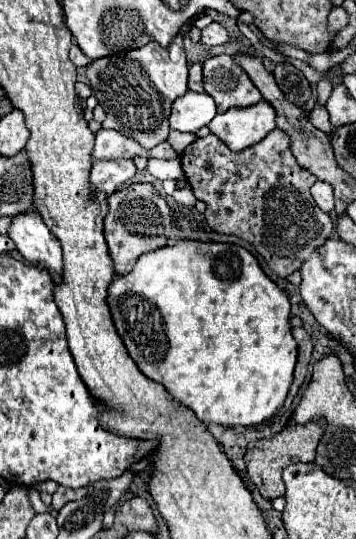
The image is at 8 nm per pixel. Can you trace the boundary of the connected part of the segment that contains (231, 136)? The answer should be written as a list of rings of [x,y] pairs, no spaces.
[[[260,101],[244,109],[228,109],[222,115],[216,115],[208,129],[232,151],[242,151],[250,145],[262,141],[274,127],[276,113],[270,103]]]

